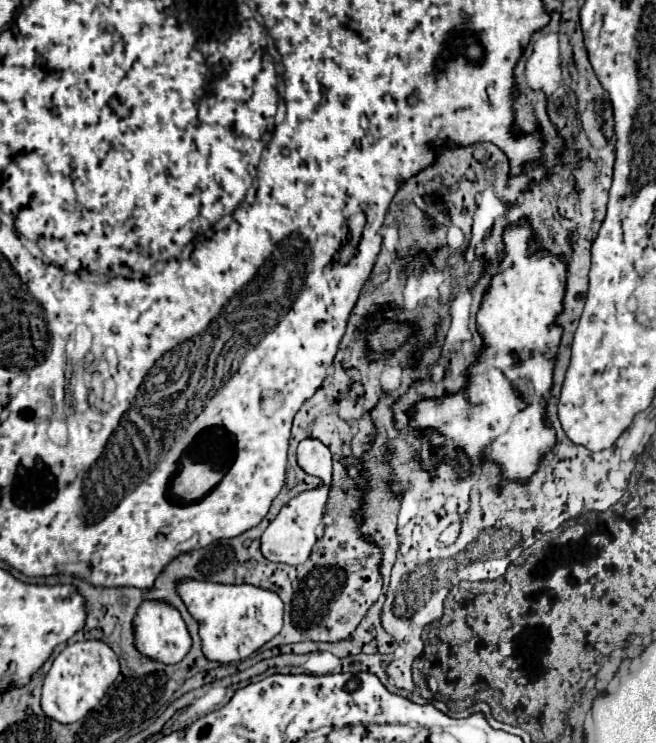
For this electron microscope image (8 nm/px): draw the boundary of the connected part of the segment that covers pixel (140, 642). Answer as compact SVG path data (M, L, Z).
M146 601L138 613L136 613L136 647L142 655L162 661L162 663L178 663L192 647L192 639L190 633L180 617L180 613L164 603L158 601Z

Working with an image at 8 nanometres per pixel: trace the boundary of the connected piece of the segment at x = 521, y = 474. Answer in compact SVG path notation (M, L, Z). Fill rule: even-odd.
M522 223L516 229L504 231L506 257L500 265L500 275L492 281L492 291L484 295L476 317L478 331L484 335L488 349L480 363L470 371L472 379L466 395L444 397L438 401L422 401L410 413L410 423L424 429L436 427L464 451L456 457L466 467L482 459L502 465L506 479L528 481L538 469L538 461L554 447L554 429L544 427L544 399L552 387L554 355L560 343L562 329L554 325L562 309L564 295L564 263L548 253L528 255L530 227ZM510 351L520 353L520 363L510 357Z

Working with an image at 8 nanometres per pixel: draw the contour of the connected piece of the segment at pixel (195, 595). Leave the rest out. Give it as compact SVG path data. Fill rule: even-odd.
M184 577L176 585L186 609L192 617L202 623L202 653L210 661L236 663L250 657L266 641L276 637L282 629L284 603L282 599L266 589L254 585L222 585L210 581L192 581Z

